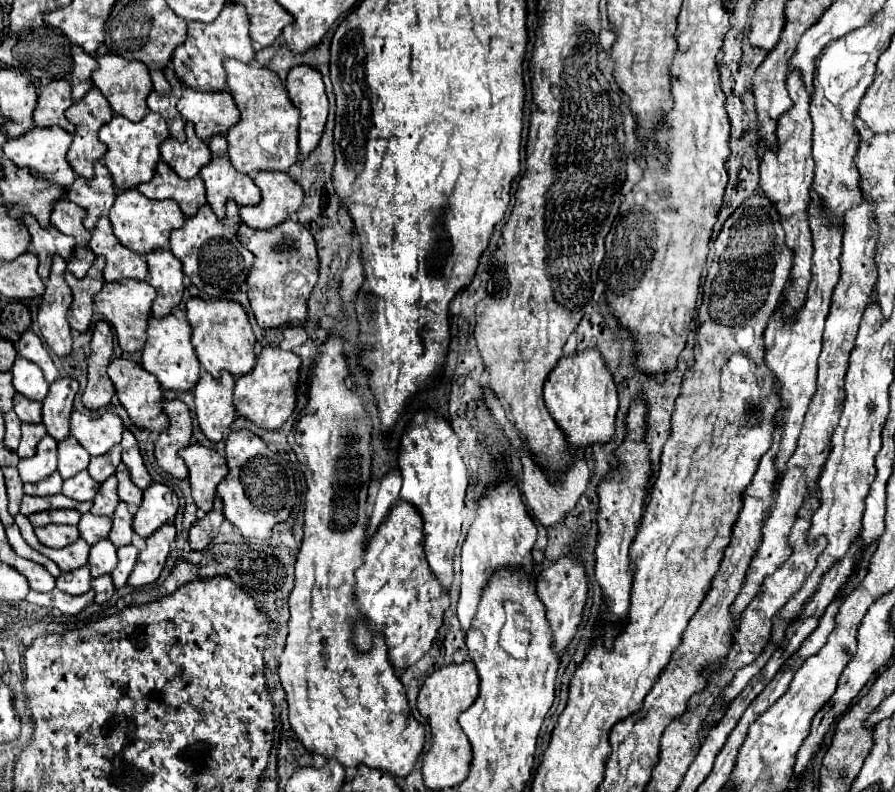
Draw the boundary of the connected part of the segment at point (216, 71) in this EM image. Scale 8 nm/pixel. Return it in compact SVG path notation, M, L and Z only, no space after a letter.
M225 3L225 9L219 13L217 21L201 25L201 21L191 21L187 29L187 39L177 45L171 57L171 65L181 83L195 91L219 91L227 89L223 59L233 57L237 61L249 63L253 59L253 43L249 37L249 17L243 5Z

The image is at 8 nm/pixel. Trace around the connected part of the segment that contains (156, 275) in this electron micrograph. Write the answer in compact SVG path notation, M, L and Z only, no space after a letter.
M155 249L147 253L149 285L157 291L151 313L153 317L169 315L183 297L183 269L181 261L169 249Z

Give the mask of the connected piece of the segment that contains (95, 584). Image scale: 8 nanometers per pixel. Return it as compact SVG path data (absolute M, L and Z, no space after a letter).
M103 575L103 577L97 577L91 581L91 589L95 591L95 603L105 603L109 601L109 597L113 595L115 591L115 585L113 585L113 579L111 575Z

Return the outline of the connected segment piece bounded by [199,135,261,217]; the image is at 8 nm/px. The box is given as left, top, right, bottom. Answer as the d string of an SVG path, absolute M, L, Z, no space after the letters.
M213 135L209 139L211 161L201 169L201 179L207 187L207 203L217 213L217 217L225 215L227 199L235 199L239 207L255 205L261 201L261 191L253 183L253 179L245 173L237 173L227 155L225 135Z

